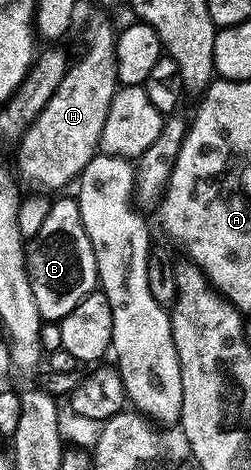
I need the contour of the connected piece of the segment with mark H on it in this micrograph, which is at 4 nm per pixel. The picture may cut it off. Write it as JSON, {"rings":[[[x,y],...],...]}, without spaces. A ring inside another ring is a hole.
{"rings":[[[92,17],[85,23],[84,50],[80,58],[69,64],[62,83],[58,83],[58,91],[50,95],[46,107],[42,107],[42,115],[34,119],[19,143],[16,165],[23,184],[25,181],[36,189],[60,189],[71,181],[73,184],[86,163],[97,156],[106,114],[118,88],[116,34],[111,23],[100,17]]]}

